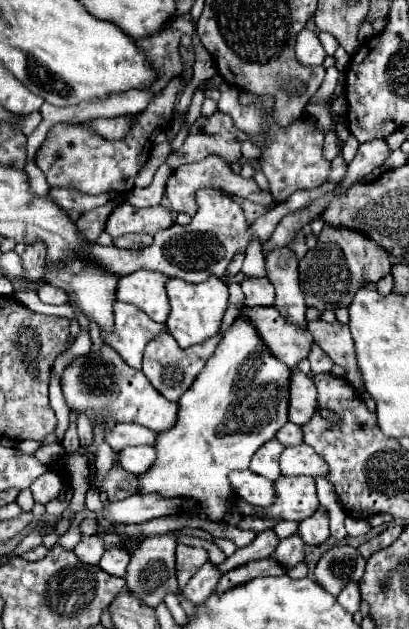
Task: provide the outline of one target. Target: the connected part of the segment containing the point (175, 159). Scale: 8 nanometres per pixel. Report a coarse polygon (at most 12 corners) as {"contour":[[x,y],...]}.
{"contour":[[216,111],[192,125],[182,149],[166,163],[180,165],[218,155],[228,163],[242,157],[252,137]]}

